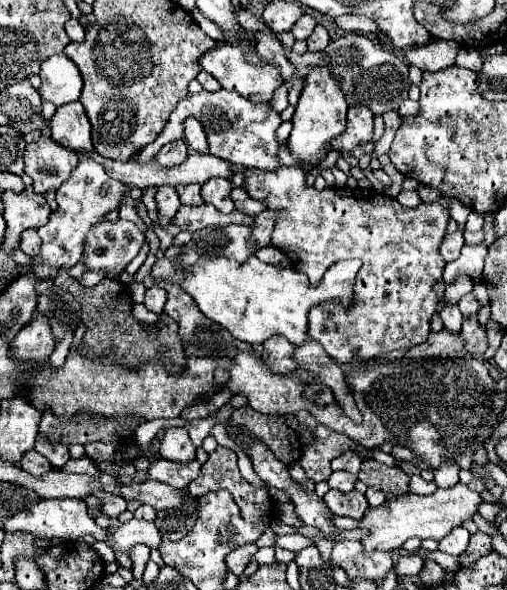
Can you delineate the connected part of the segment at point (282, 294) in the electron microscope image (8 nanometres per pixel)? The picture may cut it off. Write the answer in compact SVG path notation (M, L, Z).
M256 256L248 258L248 262L236 262L230 258L204 258L190 270L190 276L186 278L184 272L174 266L174 262L162 258L152 268L152 276L164 278L170 284L178 284L196 300L198 308L210 320L224 326L242 342L258 346L270 336L280 334L292 344L300 346L300 342L304 342L308 336L308 312L314 306L328 300L338 300L344 308L354 304L354 280L360 266L360 260L338 260L326 270L322 282L314 286L308 282L306 274L294 270L292 266L280 268L260 262Z

